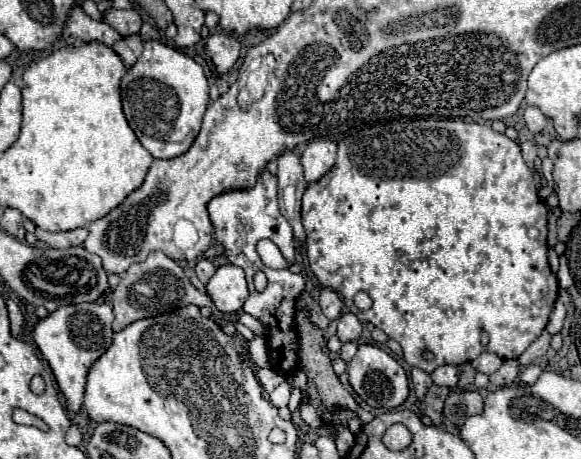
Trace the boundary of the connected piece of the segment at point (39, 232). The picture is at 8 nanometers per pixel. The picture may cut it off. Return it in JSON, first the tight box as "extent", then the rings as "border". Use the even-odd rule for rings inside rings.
{"extent":[36,228,88,248],"border":[[[36,228],[36,238],[46,242],[52,248],[72,248],[82,246],[88,236],[88,228],[76,228],[68,232],[46,232],[42,228]]]}

